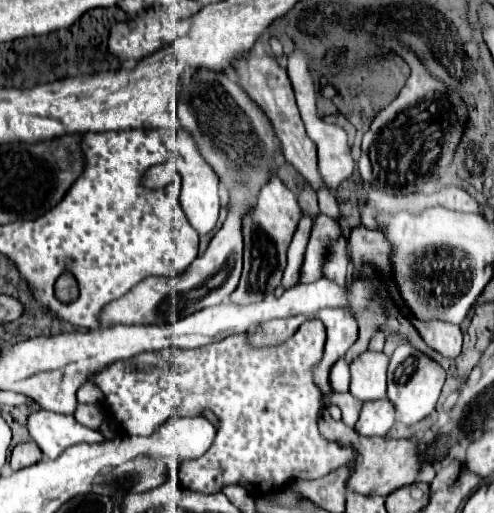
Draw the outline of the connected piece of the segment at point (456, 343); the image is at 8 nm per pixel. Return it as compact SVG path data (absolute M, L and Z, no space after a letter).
M412 317L412 325L420 331L424 341L434 351L442 353L444 357L458 357L458 353L462 349L462 331L458 325L438 321L438 319L420 321L416 317Z

